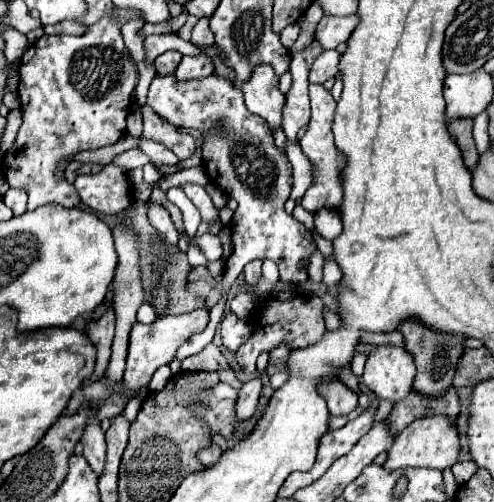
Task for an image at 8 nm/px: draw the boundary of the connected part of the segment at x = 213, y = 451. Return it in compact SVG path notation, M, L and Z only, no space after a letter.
M212 444L212 446L204 448L204 450L200 450L198 454L200 454L200 456L198 456L198 458L200 458L200 462L202 462L206 468L210 468L210 466L214 466L214 464L220 460L222 450L220 450L220 446Z

